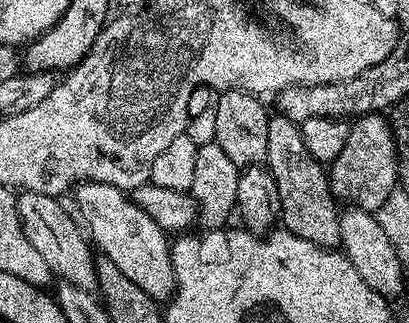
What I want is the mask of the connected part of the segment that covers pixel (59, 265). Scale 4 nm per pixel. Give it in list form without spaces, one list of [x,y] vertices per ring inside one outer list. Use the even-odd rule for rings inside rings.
[[[33,190],[23,191],[16,199],[16,211],[20,213],[20,223],[24,229],[24,235],[26,240],[30,240],[30,244],[34,244],[34,252],[42,255],[42,260],[46,260],[49,271],[59,281],[95,291],[96,263],[93,247],[90,245],[89,239],[82,233],[77,219],[75,217],[72,219],[64,211],[62,203],[60,198],[51,198]],[[79,229],[82,235],[80,235]]]

